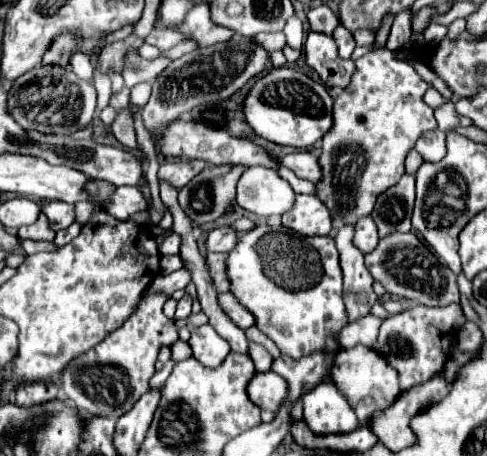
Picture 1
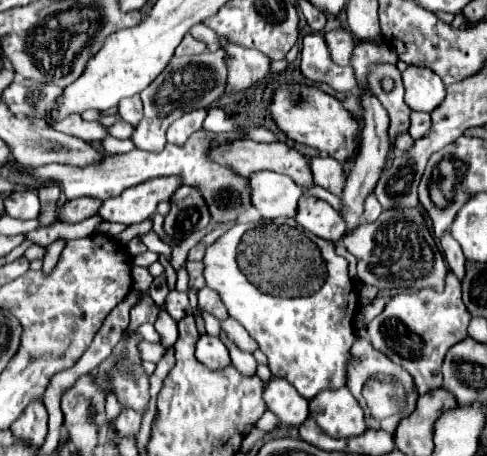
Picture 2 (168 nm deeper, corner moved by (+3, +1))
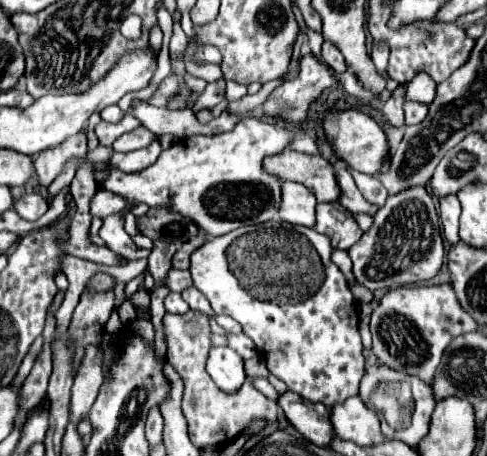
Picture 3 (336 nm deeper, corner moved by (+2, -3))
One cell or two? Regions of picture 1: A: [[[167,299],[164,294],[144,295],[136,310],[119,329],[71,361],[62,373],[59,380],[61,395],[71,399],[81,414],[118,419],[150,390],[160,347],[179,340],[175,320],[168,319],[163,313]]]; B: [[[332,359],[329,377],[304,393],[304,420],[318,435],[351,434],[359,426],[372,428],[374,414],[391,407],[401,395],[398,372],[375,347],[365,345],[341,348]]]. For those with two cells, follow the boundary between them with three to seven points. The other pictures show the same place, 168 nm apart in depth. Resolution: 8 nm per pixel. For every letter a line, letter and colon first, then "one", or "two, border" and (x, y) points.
A: one
B: two, border (329, 377), (346, 396), (360, 425)

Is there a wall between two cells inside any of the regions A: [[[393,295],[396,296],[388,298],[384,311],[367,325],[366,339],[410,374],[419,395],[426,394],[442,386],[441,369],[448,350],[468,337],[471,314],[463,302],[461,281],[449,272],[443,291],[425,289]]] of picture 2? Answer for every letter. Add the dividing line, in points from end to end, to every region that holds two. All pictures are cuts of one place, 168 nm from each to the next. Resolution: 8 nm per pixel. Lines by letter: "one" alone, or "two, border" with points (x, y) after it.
A: one

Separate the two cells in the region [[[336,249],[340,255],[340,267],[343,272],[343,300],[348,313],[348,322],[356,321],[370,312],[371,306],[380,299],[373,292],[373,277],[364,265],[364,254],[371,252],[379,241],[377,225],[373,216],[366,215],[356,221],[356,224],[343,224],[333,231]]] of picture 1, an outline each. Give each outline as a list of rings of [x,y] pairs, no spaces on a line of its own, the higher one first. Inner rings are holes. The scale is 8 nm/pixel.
[[[366,215],[356,221],[356,231],[354,235],[354,245],[358,247],[363,254],[371,252],[379,241],[377,225],[373,216]]]
[[[343,224],[333,231],[336,249],[340,255],[343,272],[343,300],[348,322],[356,321],[370,312],[371,306],[380,299],[373,292],[373,277],[364,265],[363,252],[354,245],[356,224]]]

